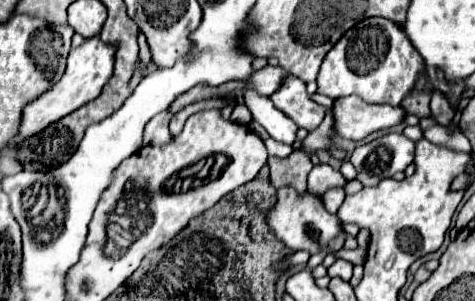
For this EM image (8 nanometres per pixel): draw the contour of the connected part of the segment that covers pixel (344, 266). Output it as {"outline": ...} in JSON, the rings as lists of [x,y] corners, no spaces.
{"outline":[[[338,258],[338,260],[328,268],[328,276],[330,276],[330,278],[340,276],[342,280],[350,280],[350,278],[352,278],[352,262]]]}

